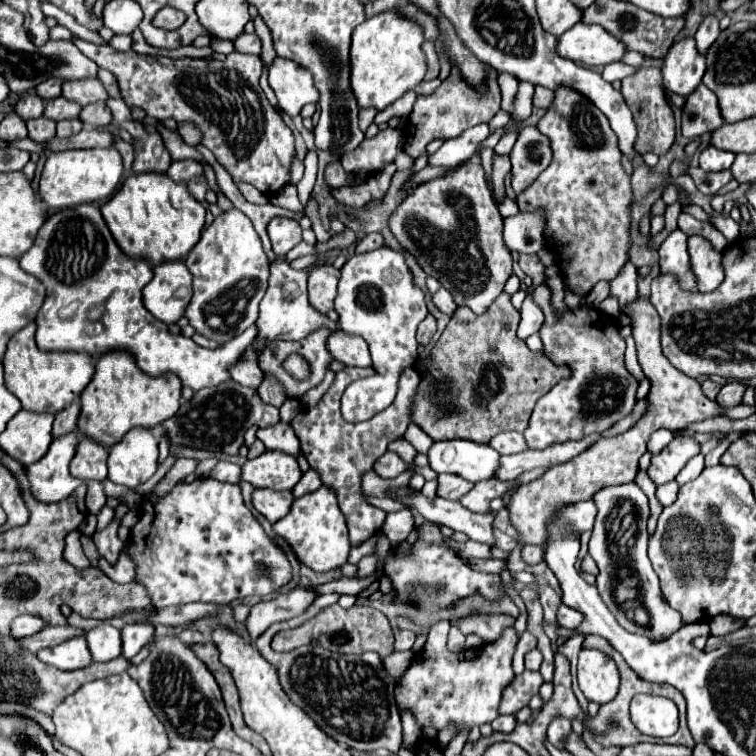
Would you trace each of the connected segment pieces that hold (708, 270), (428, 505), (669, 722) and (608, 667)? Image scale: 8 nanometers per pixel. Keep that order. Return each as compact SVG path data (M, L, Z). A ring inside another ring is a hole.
M689 237L689 265L693 275L697 277L697 289L707 293L717 289L723 281L721 269L721 253L713 249L713 245L703 237Z
M407 485L399 487L395 493L389 493L391 499L401 501L407 509L421 513L427 521L435 525L447 525L453 531L465 533L471 541L485 543L489 547L495 547L495 537L493 537L493 513L477 515L465 509L459 501L449 501L449 499L429 499L421 491L411 491Z
M643 695L641 699L643 701L635 701L635 697L633 697L633 701L630 702L630 716L633 724L645 735L671 737L679 729L677 707L673 705L673 701L669 701L665 697L649 697L649 695Z
M583 649L579 653L577 683L587 701L605 705L615 699L619 689L617 665L605 653L597 653L595 649Z

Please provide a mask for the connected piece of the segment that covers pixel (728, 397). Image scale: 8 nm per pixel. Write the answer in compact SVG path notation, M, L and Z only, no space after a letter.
M729 383L729 385L725 385L725 387L719 391L719 395L717 395L717 403L719 403L721 407L725 407L725 409L735 407L735 405L741 403L743 393L745 393L745 385Z

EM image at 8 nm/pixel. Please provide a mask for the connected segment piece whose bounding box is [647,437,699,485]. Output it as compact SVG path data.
M673 439L659 455L651 457L649 477L655 485L663 485L667 481L673 481L677 473L685 467L685 463L699 453L699 443L693 439Z

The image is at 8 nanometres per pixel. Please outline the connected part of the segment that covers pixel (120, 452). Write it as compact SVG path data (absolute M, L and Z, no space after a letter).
M131 429L129 433L125 433L125 437L113 445L113 449L109 449L109 459L107 459L107 467L109 467L109 479L117 485L135 489L137 485L145 483L149 477L155 475L157 471L157 457L159 457L159 439L157 435L151 433L153 429Z

